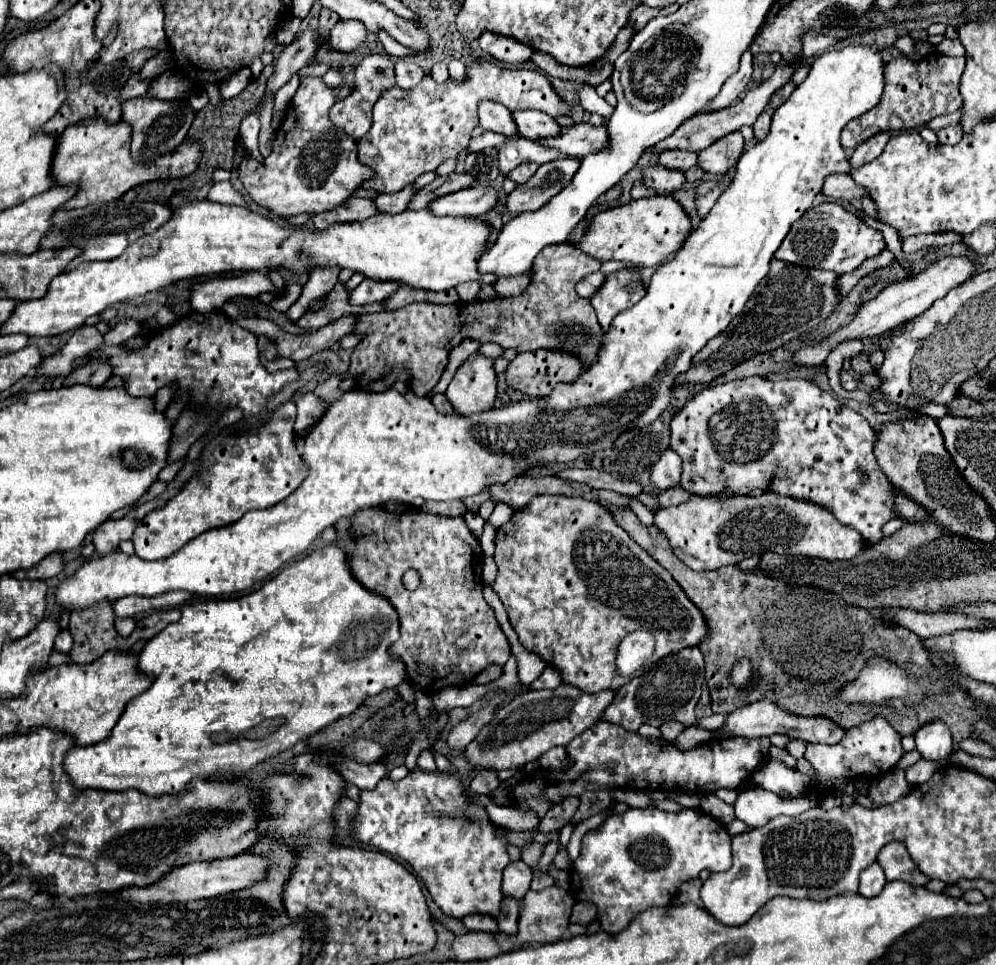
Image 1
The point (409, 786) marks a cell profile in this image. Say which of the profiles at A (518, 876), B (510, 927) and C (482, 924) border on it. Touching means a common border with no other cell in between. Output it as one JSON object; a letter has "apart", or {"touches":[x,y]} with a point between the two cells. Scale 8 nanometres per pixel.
{"A":{"touches":[502,878]},"B":{"touches":[501,908]},"C":{"touches":[479,913]}}

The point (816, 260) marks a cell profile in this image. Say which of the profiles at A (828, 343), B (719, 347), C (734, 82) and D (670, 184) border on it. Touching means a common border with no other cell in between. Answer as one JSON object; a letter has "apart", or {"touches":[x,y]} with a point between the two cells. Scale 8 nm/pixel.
{"A":"apart","B":{"touches":[805,266]},"C":"apart","D":"apart"}

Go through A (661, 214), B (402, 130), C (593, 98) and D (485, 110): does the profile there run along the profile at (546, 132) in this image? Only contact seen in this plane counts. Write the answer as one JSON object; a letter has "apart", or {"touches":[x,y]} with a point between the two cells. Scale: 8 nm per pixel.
{"A":"apart","B":{"touches":[537,110]},"C":"apart","D":{"touches":[515,122]}}

